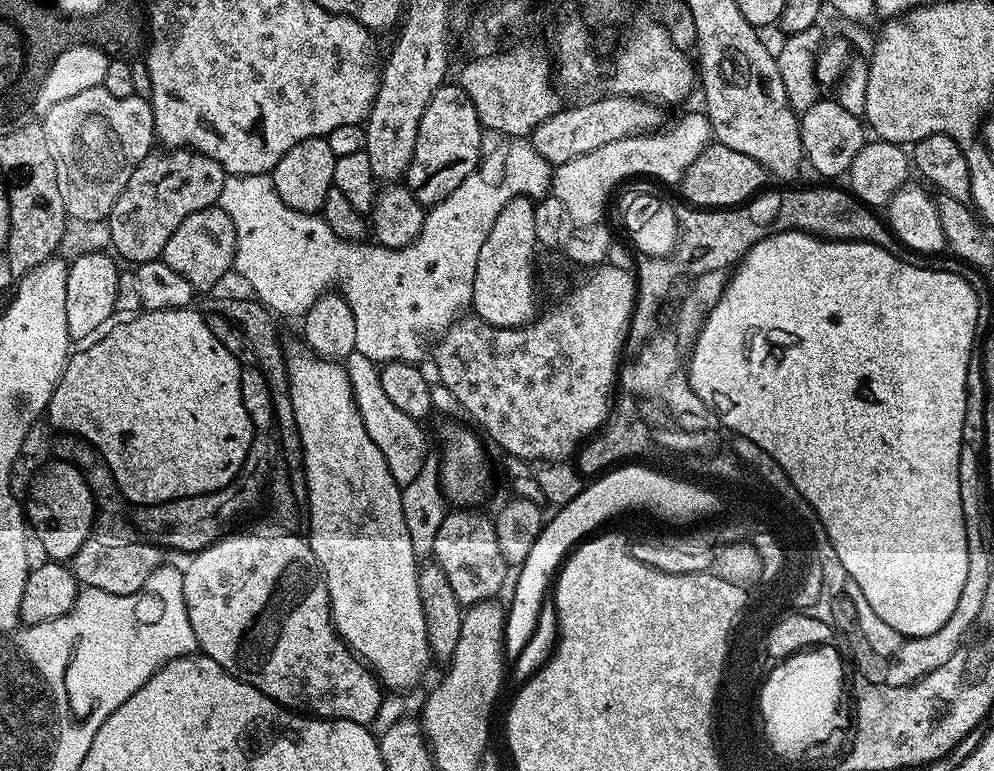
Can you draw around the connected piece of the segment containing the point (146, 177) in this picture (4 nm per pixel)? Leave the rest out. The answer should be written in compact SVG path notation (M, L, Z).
M190 148L149 152L138 170L130 174L130 182L126 182L124 192L118 194L118 202L114 202L114 210L108 215L106 227L112 239L111 251L121 261L129 260L132 266L161 259L170 234L182 226L182 221L219 201L225 179L221 164Z

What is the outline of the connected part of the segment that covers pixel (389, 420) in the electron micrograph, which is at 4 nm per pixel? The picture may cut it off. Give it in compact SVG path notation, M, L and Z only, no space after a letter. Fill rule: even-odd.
M355 351L348 356L346 367L366 434L370 434L370 438L374 438L374 446L382 450L382 458L386 458L386 466L390 466L394 482L401 486L414 482L414 478L418 478L418 470L422 470L425 460L430 456L428 440L420 429L423 428L421 421L410 418L410 414L402 414L402 410L390 402L389 396L382 390L380 368L373 361Z

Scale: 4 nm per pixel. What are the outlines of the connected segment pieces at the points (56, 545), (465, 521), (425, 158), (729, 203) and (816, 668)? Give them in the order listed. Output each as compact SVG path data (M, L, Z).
M53 459L44 464L36 473L30 487L32 501L26 504L26 520L34 533L34 540L40 543L47 559L52 562L68 562L78 554L82 542L86 542L93 535L92 523L96 521L96 503L92 497L90 486L86 486L86 478L73 464L65 460Z
M480 510L449 511L434 537L431 559L446 574L454 590L454 598L458 598L462 606L499 597L508 572L510 576L510 566L502 558L502 549L498 547L496 521L491 515L483 516Z
M445 82L430 98L430 106L426 106L426 114L422 114L422 122L418 126L418 142L414 146L414 158L408 167L406 186L414 194L419 204L431 206L442 202L446 194L458 190L468 176L473 175L480 167L480 137L482 125L478 118L478 110L474 110L474 102L461 88L459 83Z
M712 142L702 150L702 154L698 154L698 158L694 158L678 188L679 191L684 191L684 196L688 199L685 201L689 205L700 210L719 210L748 203L767 185L764 184L767 180L770 180L768 169L754 162L754 158L738 154L738 150L730 150L730 146L725 144Z
M832 644L805 649L784 661L782 668L772 676L764 692L764 714L774 746L786 754L804 750L832 732L840 718L836 714L838 694L846 694L844 664Z

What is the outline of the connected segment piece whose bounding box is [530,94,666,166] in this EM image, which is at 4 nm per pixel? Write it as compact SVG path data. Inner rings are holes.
M607 95L601 100L580 104L577 108L561 107L559 112L555 112L533 130L530 137L531 151L539 156L545 165L557 166L580 155L590 154L615 139L642 136L645 132L654 132L665 127L665 109L661 105L650 100L641 100L638 96Z

